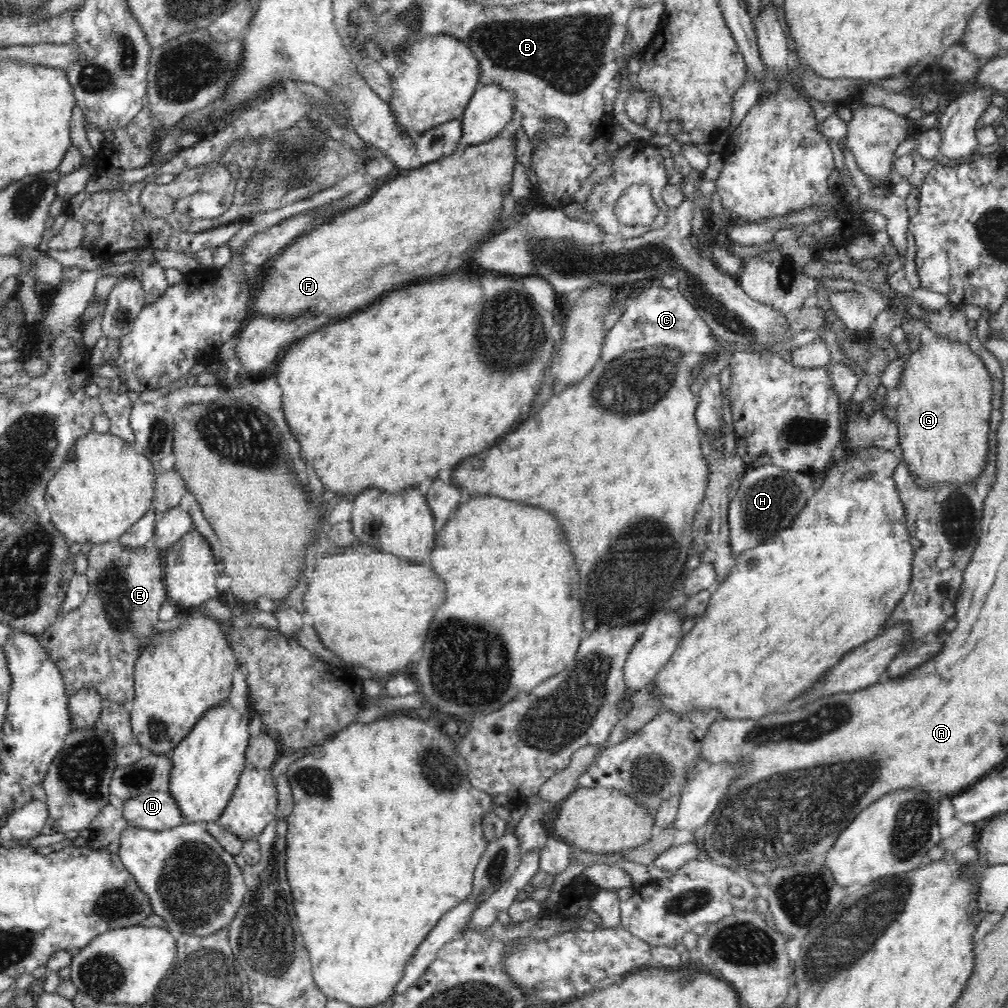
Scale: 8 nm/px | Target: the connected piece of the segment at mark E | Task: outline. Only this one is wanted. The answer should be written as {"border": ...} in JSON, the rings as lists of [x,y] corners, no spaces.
{"border":[[[118,539],[96,544],[88,552],[86,577],[90,586],[84,602],[74,610],[62,612],[52,627],[37,636],[40,646],[59,668],[68,696],[84,687],[96,687],[102,697],[103,707],[116,701],[124,703],[126,709],[131,710],[135,696],[136,659],[142,648],[150,642],[150,638],[160,633],[156,629],[160,621],[160,608],[170,599],[165,588],[164,554],[165,550],[158,546],[125,548]]]}

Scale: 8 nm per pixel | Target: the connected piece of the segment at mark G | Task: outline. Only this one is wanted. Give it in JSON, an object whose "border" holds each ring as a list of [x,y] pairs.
{"border":[[[928,334],[920,347],[903,360],[899,383],[899,403],[896,407],[900,446],[904,461],[916,475],[919,486],[940,482],[964,484],[970,482],[985,465],[989,450],[989,428],[992,408],[992,379],[982,359],[968,342],[950,339],[940,334]]]}

